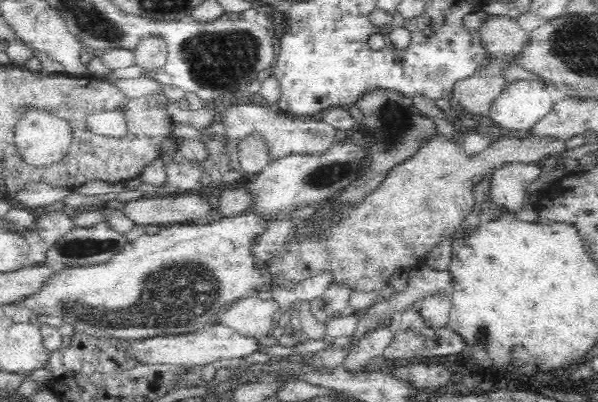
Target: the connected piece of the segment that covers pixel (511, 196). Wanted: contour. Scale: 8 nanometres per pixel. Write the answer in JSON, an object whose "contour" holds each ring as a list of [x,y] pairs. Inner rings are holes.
{"contour":[[[512,162],[493,171],[489,193],[505,208],[506,216],[511,218],[512,212],[520,210],[520,206],[527,201],[526,188],[541,175],[546,166],[547,164],[541,162],[533,164]]]}

